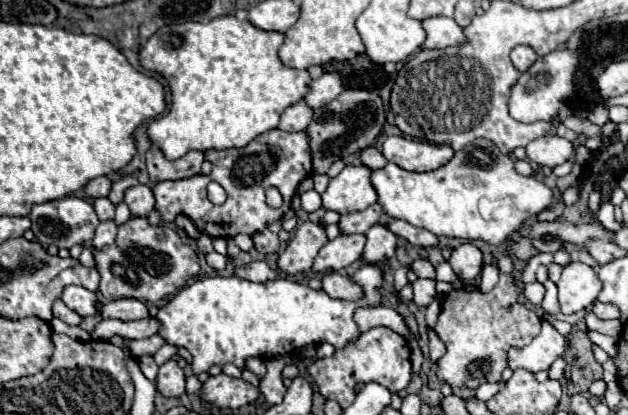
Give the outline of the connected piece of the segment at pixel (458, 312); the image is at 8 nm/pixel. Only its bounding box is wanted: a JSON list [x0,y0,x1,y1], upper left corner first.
[434,255,540,387]

